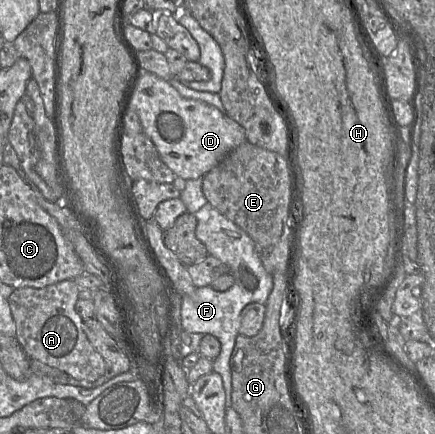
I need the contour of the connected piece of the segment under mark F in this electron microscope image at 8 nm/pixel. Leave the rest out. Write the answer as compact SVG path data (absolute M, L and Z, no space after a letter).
M209 202L194 213L197 219L196 237L205 245L208 254L218 258L229 267L234 284L226 291L216 291L211 286L197 287L187 295L182 295L181 321L187 332L211 334L221 344L220 354L213 360L213 371L222 377L225 390L226 409L231 406L232 377L230 358L239 334L241 311L249 303L266 304L273 288L273 278L268 273L249 235L234 222L214 208Z

